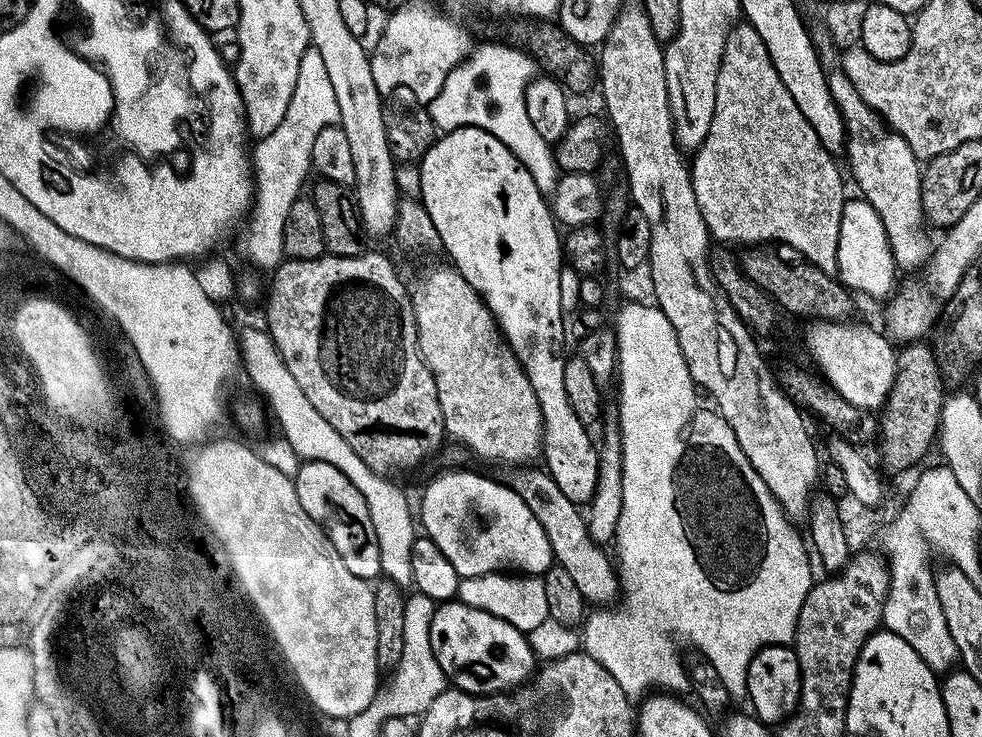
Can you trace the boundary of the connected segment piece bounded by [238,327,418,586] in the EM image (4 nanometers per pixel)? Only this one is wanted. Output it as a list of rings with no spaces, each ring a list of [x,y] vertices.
[[[263,327],[239,329],[238,347],[242,372],[252,379],[253,386],[268,399],[268,404],[280,423],[279,431],[297,452],[301,461],[317,460],[330,462],[330,466],[338,466],[338,470],[342,470],[342,474],[346,474],[346,478],[350,478],[352,485],[366,498],[374,530],[380,535],[378,554],[381,573],[399,586],[411,585],[410,550],[418,535],[418,524],[414,519],[413,505],[412,508],[408,505],[407,494],[398,485],[392,484],[396,482],[380,476],[377,472],[371,472],[366,462],[362,462],[362,458],[354,454],[346,438],[342,438],[342,434],[338,434],[338,430],[334,430],[334,426],[330,426],[330,422],[326,422],[326,418],[322,418],[322,414],[314,410],[310,398],[306,398],[302,386],[298,386],[294,374],[286,370],[286,362],[282,362],[276,343]]]

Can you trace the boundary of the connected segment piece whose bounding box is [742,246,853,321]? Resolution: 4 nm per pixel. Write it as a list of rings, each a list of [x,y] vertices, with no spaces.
[[[752,246],[742,256],[742,267],[744,273],[760,287],[767,296],[772,297],[777,305],[785,313],[797,312],[798,315],[810,314],[809,317],[821,320],[843,321],[852,312],[852,300],[849,289],[837,282],[829,273],[817,268],[815,264],[799,262],[791,264],[772,252],[767,252],[767,247]]]

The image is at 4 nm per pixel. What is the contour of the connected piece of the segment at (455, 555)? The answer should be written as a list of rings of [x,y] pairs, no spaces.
[[[444,472],[436,476],[424,488],[424,497],[418,504],[418,524],[423,535],[428,536],[446,554],[450,566],[461,578],[485,576],[491,572],[511,570],[516,574],[543,574],[553,567],[550,538],[542,528],[542,522],[534,518],[534,510],[507,483],[479,476],[476,472]]]

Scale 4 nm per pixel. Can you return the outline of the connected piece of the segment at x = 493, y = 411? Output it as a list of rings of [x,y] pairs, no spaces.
[[[444,264],[426,269],[413,284],[407,285],[407,289],[416,319],[420,356],[431,370],[438,390],[438,406],[442,406],[445,433],[465,444],[480,460],[503,466],[531,465],[541,459],[544,447],[544,419],[534,386],[530,386],[530,378],[526,378],[524,368],[500,333],[500,327],[480,293],[466,282],[466,278],[462,278],[457,268]]]

